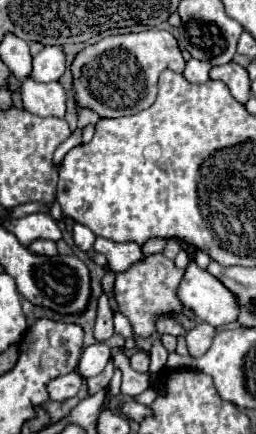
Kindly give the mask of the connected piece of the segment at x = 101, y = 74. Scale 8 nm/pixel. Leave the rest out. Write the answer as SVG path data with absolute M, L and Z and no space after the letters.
M149 29L139 33L124 35L111 35L101 39L95 45L87 45L73 61L73 87L75 87L75 99L79 107L93 109L99 117L123 117L123 115L135 115L147 107L153 105L157 97L157 79L163 69L171 69L175 73L183 73L185 59L177 47L177 39L163 29Z

